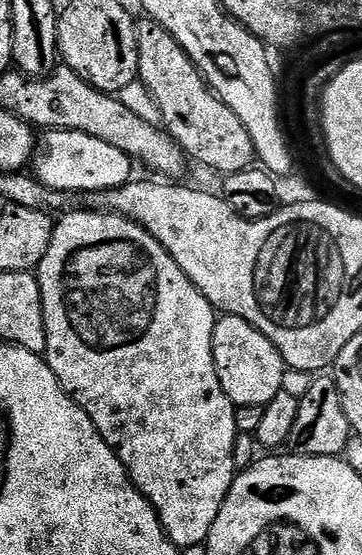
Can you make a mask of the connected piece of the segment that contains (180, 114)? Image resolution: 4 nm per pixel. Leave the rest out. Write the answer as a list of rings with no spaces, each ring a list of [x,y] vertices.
[[[141,20],[136,27],[138,39],[138,80],[150,91],[158,111],[162,111],[162,125],[176,140],[193,162],[213,169],[219,175],[251,169],[256,148],[250,139],[250,131],[242,127],[242,119],[226,107],[200,76],[200,71],[182,51],[178,39],[158,23]]]

